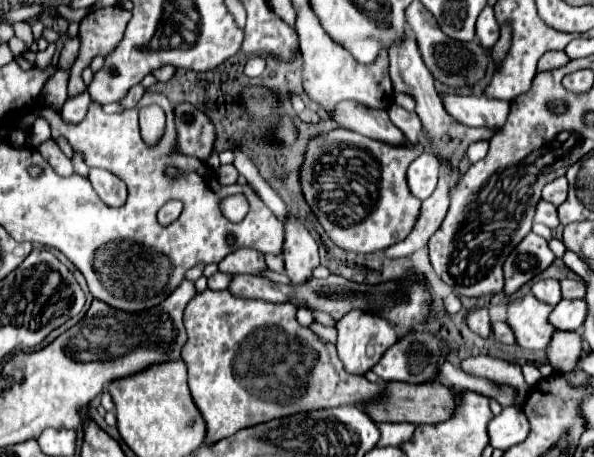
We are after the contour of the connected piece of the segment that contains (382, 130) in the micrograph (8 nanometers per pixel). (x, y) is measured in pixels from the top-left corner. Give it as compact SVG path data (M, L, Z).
M345 101L337 105L331 117L337 125L357 131L365 137L371 137L395 147L409 145L407 137L389 121L387 111L369 111L369 107L361 107L359 103Z

